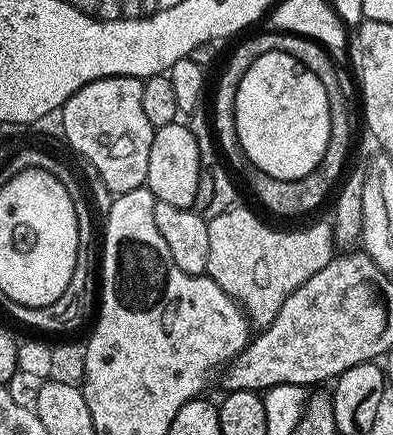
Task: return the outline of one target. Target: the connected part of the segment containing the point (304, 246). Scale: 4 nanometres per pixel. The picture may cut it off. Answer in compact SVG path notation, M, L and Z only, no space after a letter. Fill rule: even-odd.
M242 205L213 217L207 224L209 229L209 265L206 274L229 297L243 309L244 315L256 328L267 327L281 313L281 305L313 273L318 273L329 265L336 254L335 235L331 223L315 223L300 231L278 231L267 223L262 223L251 211Z

